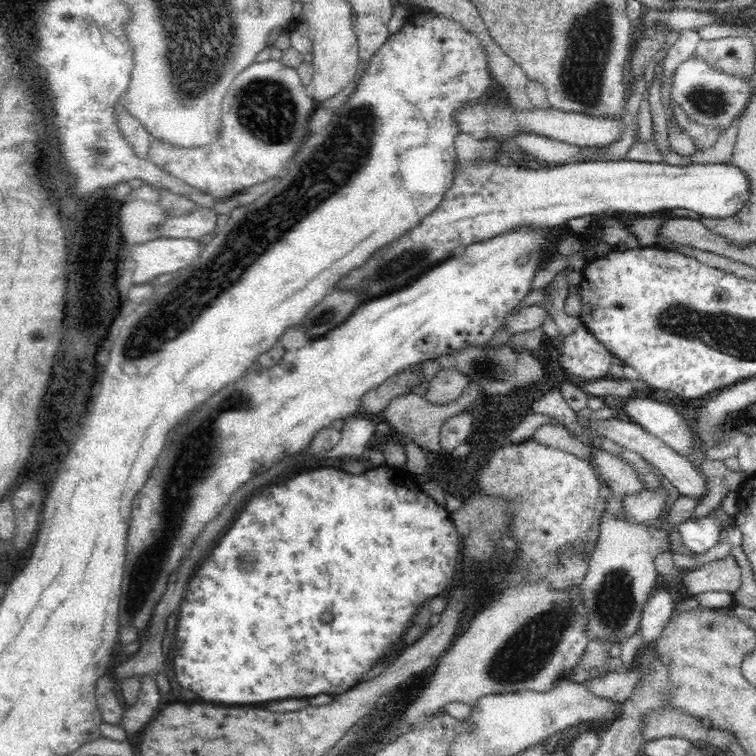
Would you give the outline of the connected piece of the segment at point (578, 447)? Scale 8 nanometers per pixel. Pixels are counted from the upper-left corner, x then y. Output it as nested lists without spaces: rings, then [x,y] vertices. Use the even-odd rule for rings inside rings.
[[[560,424],[542,425],[532,434],[534,442],[545,443],[546,446],[561,447],[561,450],[572,451],[580,459],[589,461],[590,449],[581,443],[568,429]]]

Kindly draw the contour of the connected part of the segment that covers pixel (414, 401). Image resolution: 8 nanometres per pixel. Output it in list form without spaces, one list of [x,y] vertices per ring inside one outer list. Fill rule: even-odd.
[[[469,381],[456,400],[442,405],[430,403],[426,398],[413,392],[402,394],[402,396],[396,396],[396,398],[390,400],[382,414],[384,415],[384,420],[386,420],[385,422],[390,424],[396,434],[416,439],[415,443],[422,449],[429,450],[429,452],[443,452],[439,443],[442,425],[449,418],[464,413],[464,410],[468,410],[482,393],[482,389],[480,389],[478,383]]]

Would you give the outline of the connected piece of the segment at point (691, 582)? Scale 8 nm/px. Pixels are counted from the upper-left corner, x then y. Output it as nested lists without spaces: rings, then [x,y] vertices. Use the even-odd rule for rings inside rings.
[[[728,555],[710,563],[703,562],[698,570],[688,570],[684,583],[693,595],[711,591],[734,594],[742,583],[741,573],[734,555]]]

